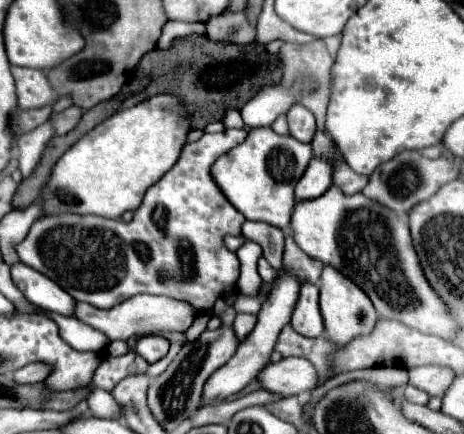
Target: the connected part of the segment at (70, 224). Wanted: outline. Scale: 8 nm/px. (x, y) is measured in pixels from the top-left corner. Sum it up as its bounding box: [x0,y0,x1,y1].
[16,129,248,313]

